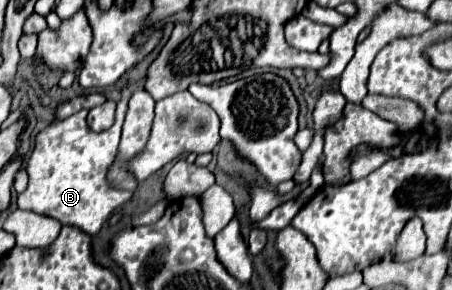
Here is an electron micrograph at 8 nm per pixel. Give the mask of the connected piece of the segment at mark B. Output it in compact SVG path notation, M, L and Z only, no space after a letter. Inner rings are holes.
M128 87L121 91L121 99L117 102L116 121L110 129L96 133L88 127L86 117L89 110L82 109L64 121L56 121L42 129L36 137L34 151L26 161L28 171L28 187L20 193L17 205L20 209L30 209L38 215L54 217L62 225L76 225L84 233L98 233L110 213L124 205L132 193L110 187L106 179L106 171L112 165L121 138L128 101L131 92Z

